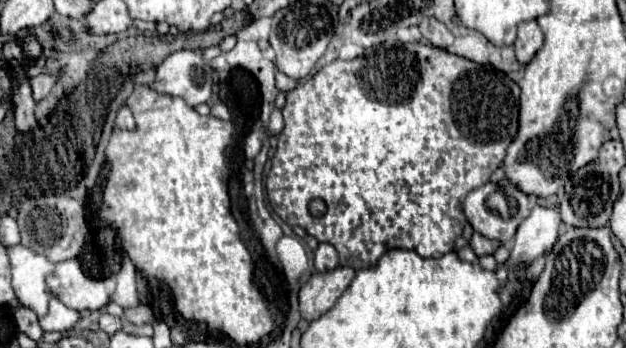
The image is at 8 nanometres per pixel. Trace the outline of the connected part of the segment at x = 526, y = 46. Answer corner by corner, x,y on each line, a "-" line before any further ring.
527,21
519,25
513,47
515,47
515,57
521,65
527,65
535,57
535,53
543,47
543,33
537,21

